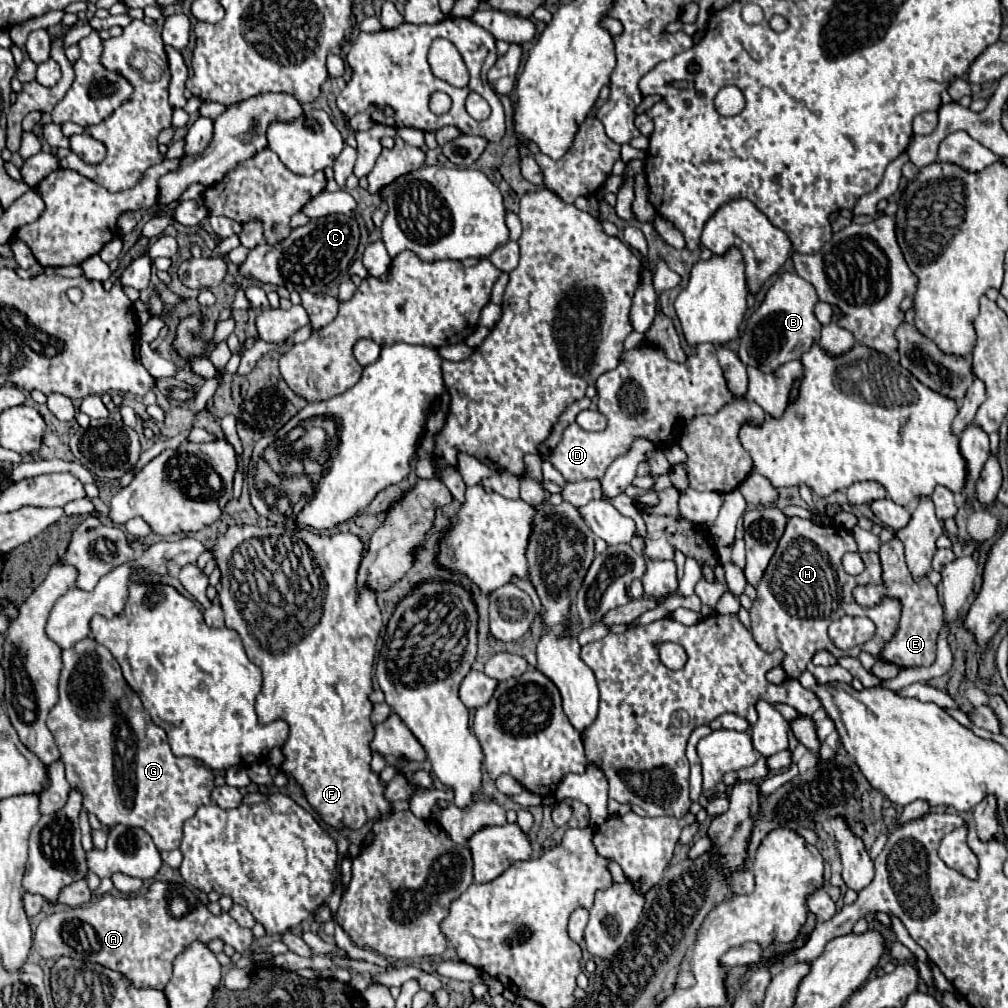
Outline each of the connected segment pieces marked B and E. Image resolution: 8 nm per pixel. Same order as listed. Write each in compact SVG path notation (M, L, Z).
M782 273L776 283L766 291L760 307L748 317L742 337L738 357L744 365L754 365L764 373L770 373L782 363L798 359L806 353L814 341L820 339L820 321L814 315L814 305L818 295L810 283L806 283L796 273Z
M898 539L882 543L878 555L880 555L880 563L882 563L882 583L880 585L858 585L852 593L854 593L856 603L862 607L874 607L874 605L882 603L884 597L898 599L898 603L902 605L898 629L892 635L892 639L882 647L880 659L884 659L888 663L896 663L900 669L928 667L936 661L936 637L944 623L942 605L940 605L938 593L936 593L937 589L927 577L925 577L925 581L924 579L914 581L914 577L910 575L910 571L906 567L906 561L904 561L904 547Z

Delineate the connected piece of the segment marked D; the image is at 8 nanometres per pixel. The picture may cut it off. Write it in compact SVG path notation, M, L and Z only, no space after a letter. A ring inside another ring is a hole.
M646 343L624 351L614 371L602 373L596 379L598 411L606 415L608 425L604 431L582 431L572 423L562 441L550 451L552 465L564 475L566 481L576 483L584 479L602 479L610 463L618 455L630 451L634 439L654 439L658 447L672 447L682 435L682 427L694 419L694 415L714 415L720 407L732 401L732 393L726 387L724 371L718 365L716 349L712 343L702 343L696 353L688 355L684 363L670 361L664 349ZM668 409L668 417L664 411Z

